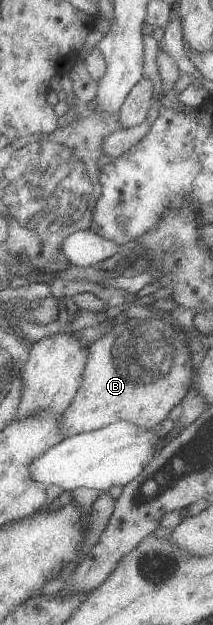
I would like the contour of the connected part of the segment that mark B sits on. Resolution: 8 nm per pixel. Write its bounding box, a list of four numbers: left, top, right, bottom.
[60,313,195,438]

